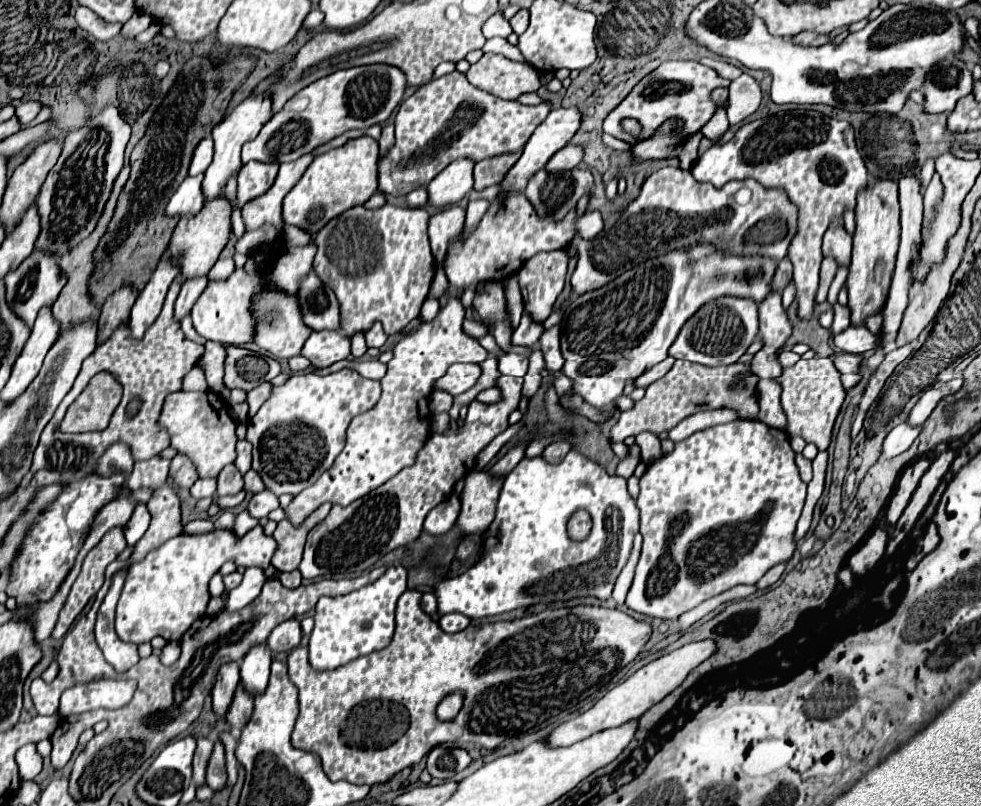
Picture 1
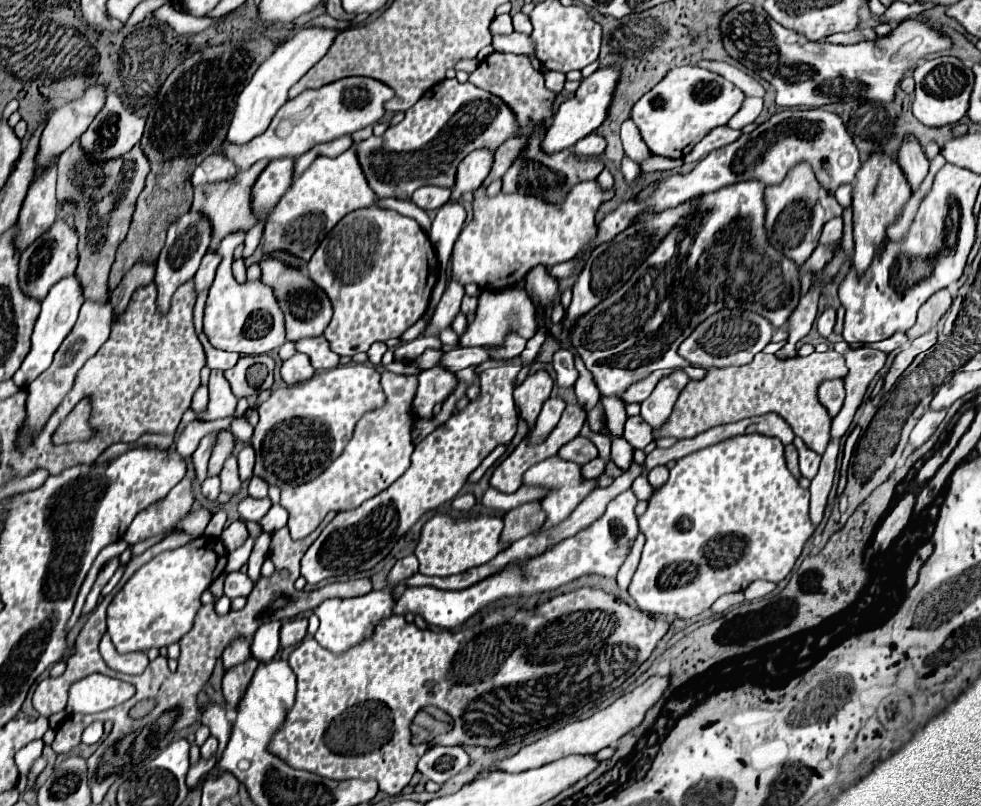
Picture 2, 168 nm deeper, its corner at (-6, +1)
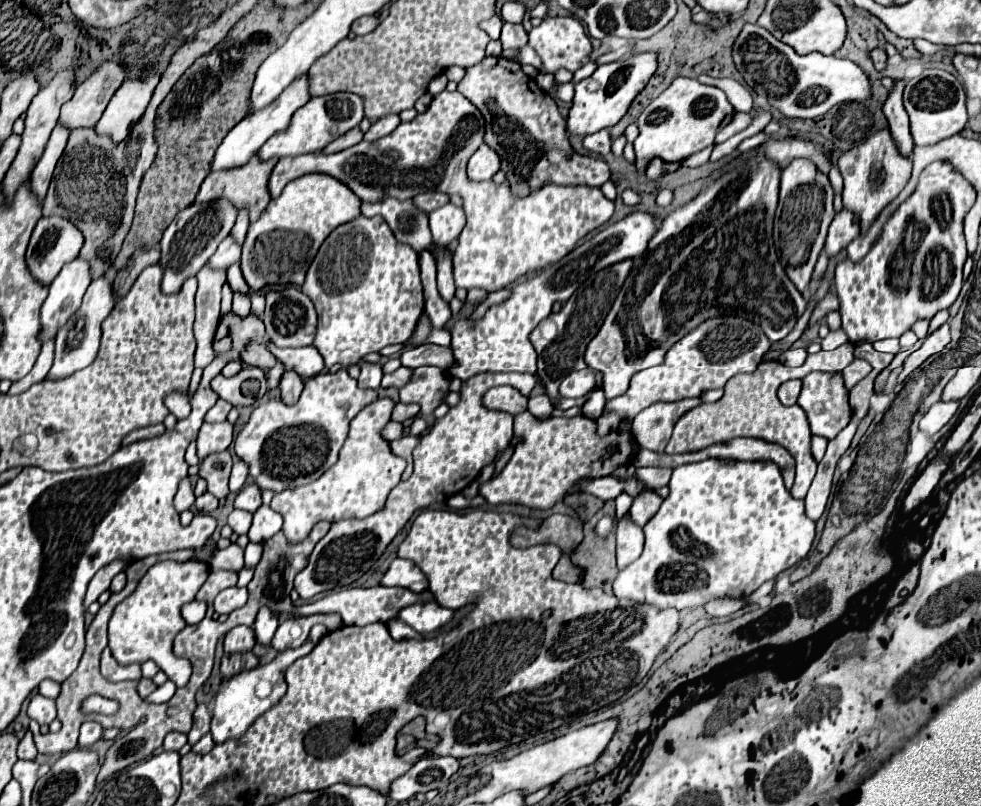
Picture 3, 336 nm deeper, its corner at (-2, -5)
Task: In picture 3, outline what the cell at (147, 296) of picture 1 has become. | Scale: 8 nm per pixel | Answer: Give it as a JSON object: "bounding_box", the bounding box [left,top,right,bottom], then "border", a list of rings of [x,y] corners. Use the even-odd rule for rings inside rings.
{"bounding_box":[159,200,237,294],"border":[[[227,200],[209,202],[209,204],[191,204],[175,216],[175,220],[167,226],[159,242],[161,248],[159,266],[163,268],[163,280],[161,280],[163,294],[177,292],[187,278],[195,276],[205,266],[207,258],[217,250],[221,240],[227,238],[235,218],[237,210]]]}

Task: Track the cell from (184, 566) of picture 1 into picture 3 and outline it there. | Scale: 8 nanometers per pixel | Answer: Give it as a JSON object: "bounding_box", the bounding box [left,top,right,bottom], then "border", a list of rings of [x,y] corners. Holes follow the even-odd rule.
{"bounding_box":[109,560,209,686],"border":[[[165,560],[151,566],[139,580],[133,594],[119,602],[109,618],[109,648],[119,664],[143,664],[145,660],[157,662],[157,666],[173,680],[183,686],[191,676],[191,662],[183,662],[173,654],[173,638],[183,630],[185,620],[181,608],[195,600],[195,594],[209,576],[209,564],[201,560],[175,562]]]}

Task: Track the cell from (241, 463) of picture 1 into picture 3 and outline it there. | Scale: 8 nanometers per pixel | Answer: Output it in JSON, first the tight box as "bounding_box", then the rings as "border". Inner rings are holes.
{"bounding_box":[229,460,249,492],"border":[[[237,460],[237,462],[233,464],[233,472],[231,472],[231,480],[229,480],[229,488],[231,488],[231,492],[239,492],[239,490],[243,488],[247,476],[249,476],[249,468],[247,468],[247,464],[245,464],[243,460]]]}

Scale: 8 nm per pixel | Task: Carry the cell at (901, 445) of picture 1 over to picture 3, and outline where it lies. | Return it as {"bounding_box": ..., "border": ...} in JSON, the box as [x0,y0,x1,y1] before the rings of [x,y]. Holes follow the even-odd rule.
{"bounding_box":[919,402,959,434],"border":[[[937,402],[929,408],[929,412],[921,418],[919,422],[919,430],[927,432],[927,434],[935,434],[939,432],[955,414],[959,402]]]}

